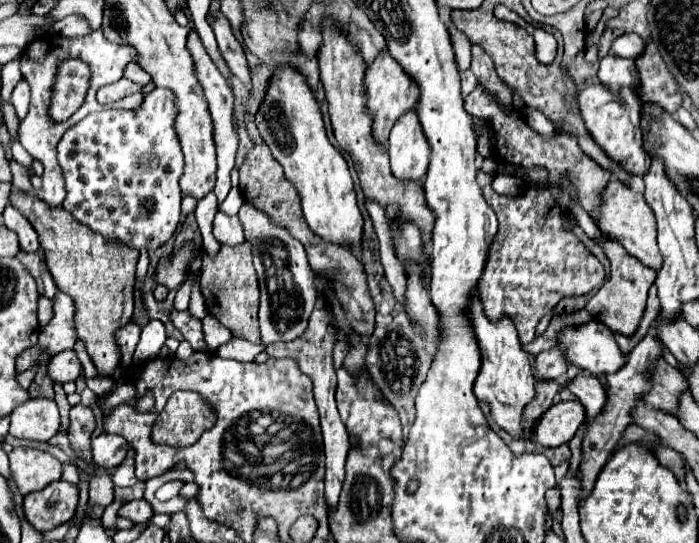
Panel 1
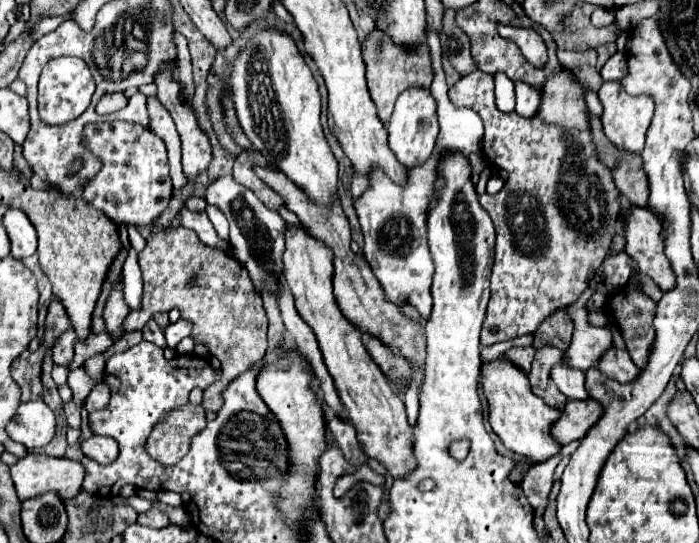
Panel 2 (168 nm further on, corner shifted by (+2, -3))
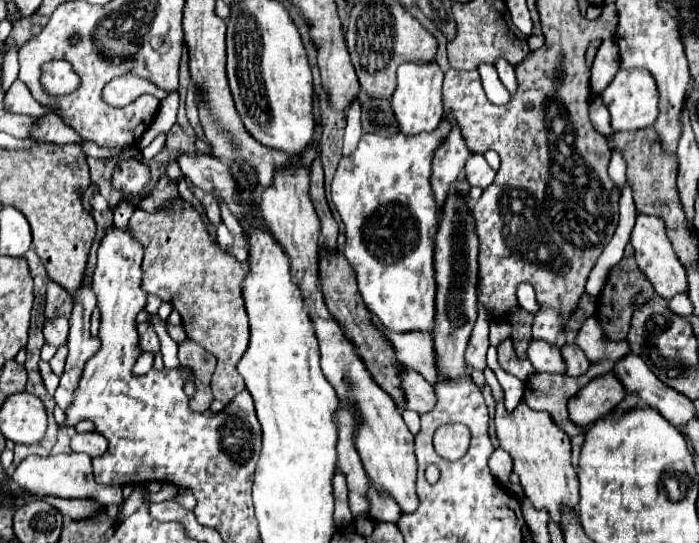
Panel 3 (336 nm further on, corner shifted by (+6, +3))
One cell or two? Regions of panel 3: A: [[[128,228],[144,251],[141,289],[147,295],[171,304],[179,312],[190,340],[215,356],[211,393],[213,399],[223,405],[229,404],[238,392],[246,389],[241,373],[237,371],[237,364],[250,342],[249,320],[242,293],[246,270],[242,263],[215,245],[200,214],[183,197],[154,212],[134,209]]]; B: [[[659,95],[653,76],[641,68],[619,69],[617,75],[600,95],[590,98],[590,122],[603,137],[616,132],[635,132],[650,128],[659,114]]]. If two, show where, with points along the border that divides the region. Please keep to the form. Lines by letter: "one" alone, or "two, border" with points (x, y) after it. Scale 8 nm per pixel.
A: one
B: two, border (600, 95), (602, 103), (609, 112), (609, 125), (614, 132)

